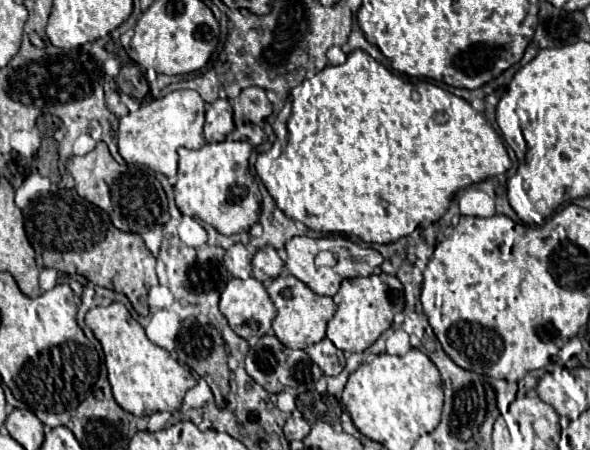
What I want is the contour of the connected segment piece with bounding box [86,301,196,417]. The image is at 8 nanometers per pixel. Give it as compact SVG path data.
M114 301L108 307L90 309L86 313L86 325L102 343L114 399L124 411L144 417L156 411L172 413L180 409L186 391L196 385L196 379L188 369L184 369L176 359L172 359L166 349L154 345L146 337L142 325L130 315L124 303Z

